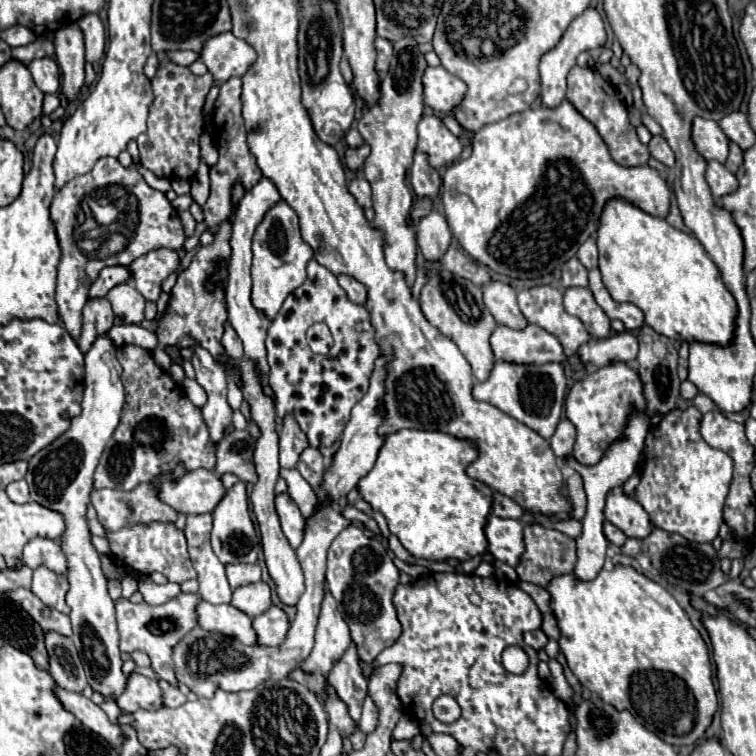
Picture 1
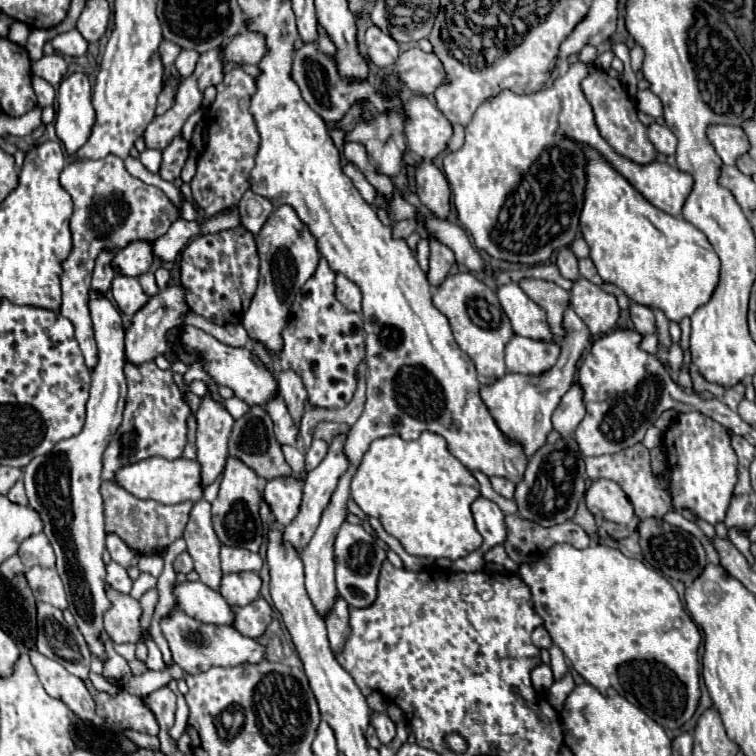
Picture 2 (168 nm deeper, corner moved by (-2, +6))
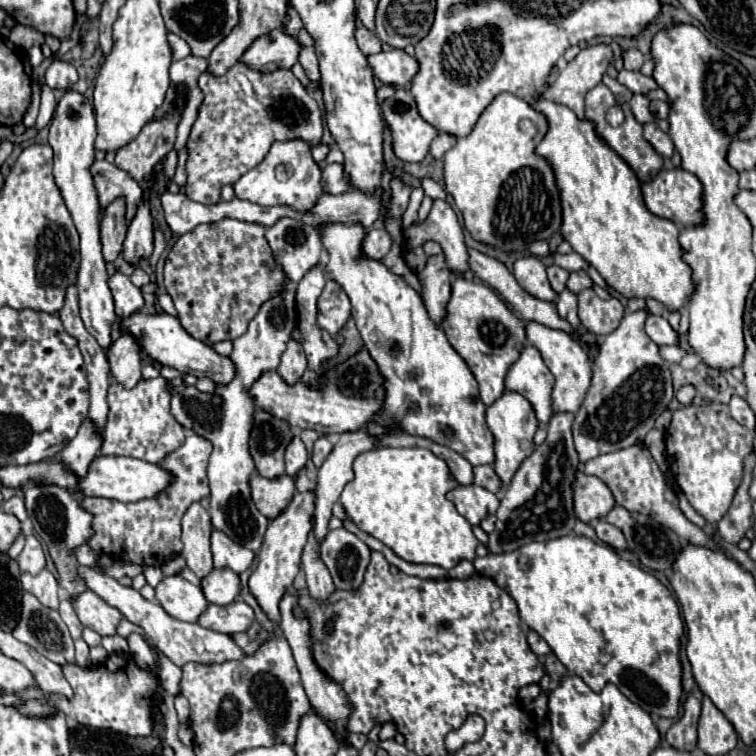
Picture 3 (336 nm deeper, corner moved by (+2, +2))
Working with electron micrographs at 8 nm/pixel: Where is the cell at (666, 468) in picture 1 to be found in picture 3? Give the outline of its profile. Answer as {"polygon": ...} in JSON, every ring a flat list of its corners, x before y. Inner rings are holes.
{"polygon":[[710,402,702,406,690,404,690,406,682,406,672,412,672,422,666,430,666,458,668,462,672,462,670,468,674,472,678,488,686,494,692,508,700,516,704,516,708,522,718,522,730,508,734,492,738,484,742,482,744,458,752,450,754,450,754,434,730,416,726,404,718,404,718,402]]}

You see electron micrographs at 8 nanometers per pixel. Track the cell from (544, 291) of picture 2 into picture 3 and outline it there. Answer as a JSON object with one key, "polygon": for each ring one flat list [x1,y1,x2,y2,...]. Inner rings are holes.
{"polygon":[[518,258,512,270,518,284,536,298,554,300,556,294,546,278,546,266,538,258]]}

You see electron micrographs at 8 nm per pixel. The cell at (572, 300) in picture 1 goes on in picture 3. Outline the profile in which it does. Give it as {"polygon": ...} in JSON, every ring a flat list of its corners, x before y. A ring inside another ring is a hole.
{"polygon":[[592,288,578,294,578,318,582,326,598,336,606,336,618,328,624,316,624,306,618,298,602,300]]}

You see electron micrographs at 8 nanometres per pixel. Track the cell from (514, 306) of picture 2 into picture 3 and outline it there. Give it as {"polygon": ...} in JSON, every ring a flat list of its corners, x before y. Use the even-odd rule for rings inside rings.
{"polygon":[[530,322,526,326,526,338,532,346,536,346,550,368,550,372,556,378,552,400,554,400,554,412,578,412,588,388,590,388,590,378,592,378,592,360,588,358,588,352,566,332,562,330,552,330,548,326,542,326,538,322]]}

